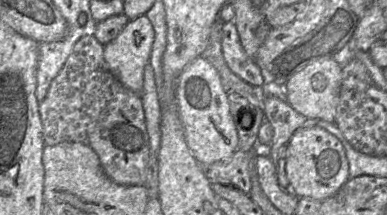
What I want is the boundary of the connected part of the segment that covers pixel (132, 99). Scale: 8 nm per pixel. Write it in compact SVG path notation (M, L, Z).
M94 35L81 37L58 75L52 80L47 95L39 103L39 113L46 146L78 142L90 147L98 156L105 175L123 186L144 185L149 157L149 137L140 96L124 87L109 70L104 60L104 45Z

